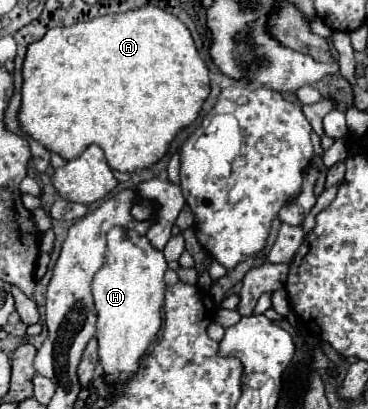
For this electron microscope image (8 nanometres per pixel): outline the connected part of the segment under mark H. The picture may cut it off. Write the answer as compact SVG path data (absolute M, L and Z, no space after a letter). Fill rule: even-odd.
M113 227L107 233L107 257L91 283L91 291L97 311L99 359L109 383L127 379L137 371L139 357L157 337L165 295L165 271L167 261L163 253L153 247L145 235L127 227Z

